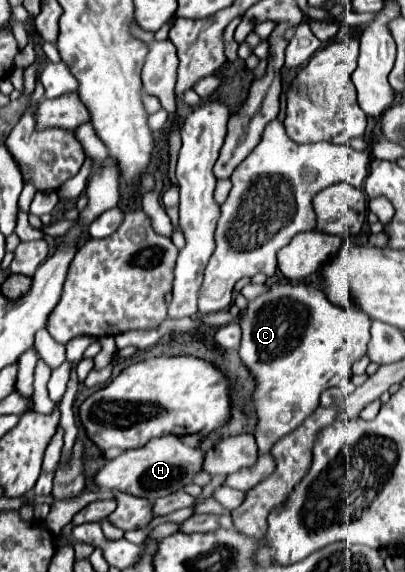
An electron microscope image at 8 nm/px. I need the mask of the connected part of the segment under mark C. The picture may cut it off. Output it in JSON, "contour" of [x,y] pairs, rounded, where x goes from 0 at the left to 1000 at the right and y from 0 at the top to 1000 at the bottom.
{"contour":[[[674,497],[659,514],[644,514],[615,528],[605,556],[595,559],[600,591],[590,626],[630,664],[625,696],[640,736],[627,762],[642,794],[664,790],[684,769],[723,755],[768,720],[778,720],[798,682],[837,675],[837,668],[867,661],[872,633],[906,615],[911,566],[916,559],[901,552],[901,545],[817,531],[798,507],[778,507],[773,500],[753,497]]]}

